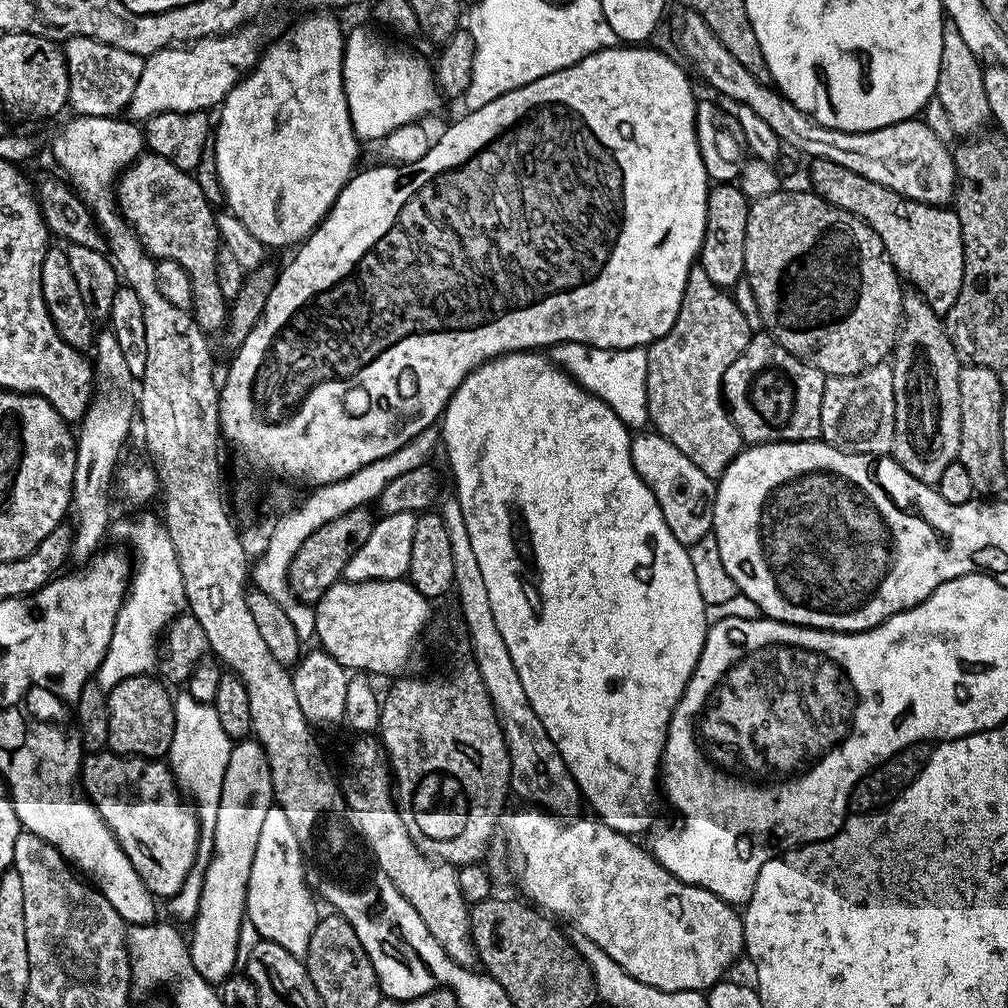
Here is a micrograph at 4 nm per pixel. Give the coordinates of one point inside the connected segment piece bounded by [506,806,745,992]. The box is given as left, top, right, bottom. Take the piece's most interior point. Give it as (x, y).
(677, 937)

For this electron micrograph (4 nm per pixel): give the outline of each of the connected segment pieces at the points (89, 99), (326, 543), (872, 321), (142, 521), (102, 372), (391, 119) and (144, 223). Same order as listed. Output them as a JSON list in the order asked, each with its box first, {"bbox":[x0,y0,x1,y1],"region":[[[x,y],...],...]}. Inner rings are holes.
[{"bbox":[62,36,145,116],"region":[[[71,36],[63,41],[62,47],[68,67],[68,102],[71,111],[77,116],[115,116],[123,113],[134,94],[134,86],[138,86],[138,78],[142,78],[145,57],[118,50],[118,46],[106,46],[106,42],[98,42],[94,38],[81,36]]]},{"bbox":[288,506,377,605],"region":[[[368,506],[350,510],[342,514],[342,518],[334,518],[334,522],[322,526],[322,530],[314,530],[314,534],[310,534],[306,542],[302,542],[288,575],[288,585],[292,587],[292,594],[297,600],[315,605],[316,601],[322,598],[322,594],[326,594],[328,587],[343,577],[346,562],[350,562],[358,545],[366,542],[373,526],[376,525],[377,517],[372,516],[372,510]]]},{"bbox":[743,190,902,377],"region":[[[781,190],[765,197],[753,199],[748,206],[748,217],[746,218],[746,262],[744,263],[743,279],[748,281],[750,290],[754,290],[754,302],[758,302],[758,314],[762,318],[767,335],[777,340],[781,346],[796,356],[804,363],[814,366],[818,371],[824,373],[825,377],[849,376],[860,372],[864,368],[873,368],[875,364],[885,363],[891,357],[896,347],[896,337],[900,335],[900,321],[902,319],[902,293],[901,277],[892,265],[892,259],[882,246],[882,238],[870,230],[866,222],[859,220],[854,214],[826,202],[821,196],[811,190],[805,192],[787,192]]]},{"bbox":[94,516,186,690],"region":[[[140,516],[128,540],[140,555],[140,565],[137,568],[135,565],[128,595],[114,622],[114,634],[106,650],[106,658],[94,677],[95,683],[105,690],[111,690],[118,686],[118,682],[131,676],[149,675],[157,667],[158,641],[170,621],[186,608],[182,570],[178,566],[174,542],[170,542],[170,534],[163,523],[157,517],[155,520],[152,516]]]},{"bbox":[71,330,138,562],"region":[[[111,330],[97,335],[94,340],[94,395],[91,404],[84,412],[84,418],[76,436],[76,470],[72,483],[71,515],[76,515],[80,529],[75,529],[72,537],[73,561],[87,562],[96,555],[104,535],[108,532],[108,491],[114,488],[116,463],[120,460],[120,451],[128,440],[128,431],[132,420],[138,416],[138,392],[134,387],[134,378],[126,358],[118,346]],[[112,471],[113,476],[112,476]],[[100,544],[100,545],[99,545]]]},{"bbox":[342,28,442,142],"region":[[[356,28],[353,32],[347,33],[344,42],[342,74],[344,75],[344,93],[348,103],[348,123],[355,130],[357,140],[361,142],[383,141],[394,130],[415,125],[423,116],[430,115],[439,106],[440,100],[442,101],[433,65],[429,61],[427,64],[418,53],[411,52],[408,48],[399,48],[395,44],[397,41],[392,40],[379,36],[372,28]]]},{"bbox":[118,156,230,334],"region":[[[140,156],[118,177],[118,211],[149,256],[160,262],[173,260],[188,275],[188,284],[192,287],[190,311],[200,329],[205,334],[213,334],[227,325],[230,301],[218,287],[216,253],[222,243],[216,228],[217,213],[208,205],[208,196],[196,178],[161,156]]]}]

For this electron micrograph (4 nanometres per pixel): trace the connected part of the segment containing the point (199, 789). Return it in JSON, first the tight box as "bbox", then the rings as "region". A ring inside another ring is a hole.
{"bbox":[166,690,233,921],"region":[[[187,690],[179,691],[173,697],[175,706],[174,739],[170,744],[166,760],[176,777],[176,783],[185,793],[193,796],[194,811],[200,822],[200,845],[196,851],[196,861],[182,882],[178,894],[167,897],[168,908],[180,920],[191,921],[202,902],[202,886],[208,864],[212,860],[216,839],[216,819],[218,802],[222,798],[222,778],[226,778],[226,762],[230,762],[233,741],[223,730],[217,710],[211,704],[200,703]]]}

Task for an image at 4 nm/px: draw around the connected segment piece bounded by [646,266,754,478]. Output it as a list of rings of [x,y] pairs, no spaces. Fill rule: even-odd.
[[[693,266],[674,326],[663,338],[647,345],[646,402],[651,427],[670,442],[674,442],[674,446],[678,446],[678,450],[682,450],[682,454],[686,454],[686,458],[690,458],[690,462],[694,462],[694,466],[702,470],[702,474],[713,478],[722,475],[742,447],[740,432],[728,415],[722,399],[722,385],[726,370],[732,365],[734,358],[738,358],[738,354],[746,350],[753,335],[753,329],[746,326],[746,318],[735,299],[725,289],[714,286],[706,270]]]

